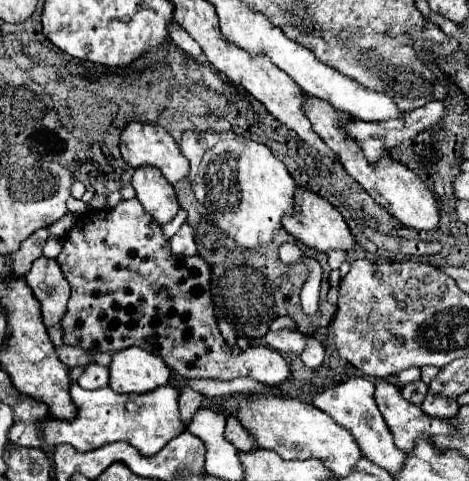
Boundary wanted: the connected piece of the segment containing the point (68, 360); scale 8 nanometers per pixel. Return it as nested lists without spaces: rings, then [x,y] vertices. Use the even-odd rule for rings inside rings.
[[[61,346],[61,348],[57,348],[57,354],[59,354],[61,362],[67,364],[69,368],[73,368],[73,366],[87,366],[87,362],[89,362],[89,354],[83,348]]]

